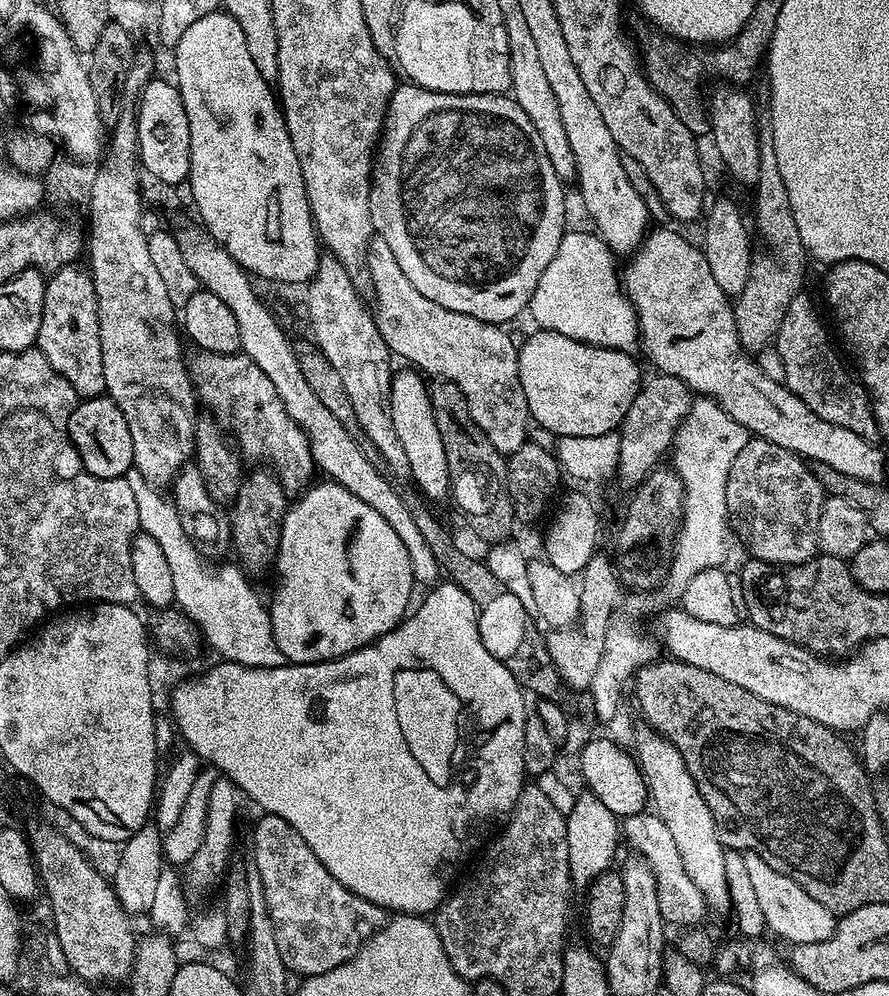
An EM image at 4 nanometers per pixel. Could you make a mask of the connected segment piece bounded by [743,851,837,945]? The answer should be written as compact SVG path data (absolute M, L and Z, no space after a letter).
M754 851L744 853L743 861L746 871L749 872L750 882L753 883L753 889L757 893L765 927L770 932L773 931L793 945L826 941L832 936L836 929L835 913L811 898L810 894L802 890L788 875L780 874L767 866L766 862L763 862Z

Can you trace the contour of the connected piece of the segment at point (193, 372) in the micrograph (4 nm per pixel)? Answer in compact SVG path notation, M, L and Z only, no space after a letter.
M193 351L193 356L187 357L188 374L192 378L192 387L196 389L199 403L204 404L209 413L215 416L225 429L234 437L234 443L240 449L241 457L245 461L257 460L257 465L267 465L274 473L285 493L299 494L313 483L314 463L312 451L308 445L308 435L290 418L286 412L286 406L282 406L282 398L278 398L278 390L274 390L274 382L254 366L254 362L243 352L226 354L214 354L213 352Z

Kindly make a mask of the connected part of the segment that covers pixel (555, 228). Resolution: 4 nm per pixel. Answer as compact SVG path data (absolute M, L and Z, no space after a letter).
M411 82L397 83L394 94L388 103L388 112L384 116L384 127L382 135L378 141L378 151L374 156L372 166L372 189L370 190L370 218L372 219L372 227L375 235L379 239L386 242L386 246L390 246L390 251L394 253L394 262L398 262L398 266L402 266L402 274L406 274L406 278L410 278L410 283L414 286L414 290L421 292L426 298L430 298L430 302L438 302L438 306L446 306L446 310L454 310L458 314L470 314L470 318L478 318L487 324L507 325L507 320L512 320L520 311L527 309L532 302L532 295L538 286L538 278L542 278L542 273L546 271L546 266L550 266L554 254L558 254L558 242L562 242L566 225L564 225L564 188L560 176L554 170L554 166L550 162L550 158L546 158L546 146L542 146L542 138L538 138L538 130L534 130L534 122L530 122L530 117L526 114L526 110L522 110L522 106L518 106L511 95L508 94L489 94L487 92L467 92L466 94L454 94L453 92L435 92L434 90L426 90L419 88L418 85Z

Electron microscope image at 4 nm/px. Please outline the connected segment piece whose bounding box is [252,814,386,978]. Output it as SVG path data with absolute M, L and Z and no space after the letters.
M267 814L261 817L252 832L252 856L256 859L254 871L262 882L266 910L274 926L274 942L278 942L278 954L282 954L282 962L288 967L289 973L296 975L297 972L297 977L300 978L326 974L326 970L334 970L350 962L350 958L358 954L368 939L384 927L385 909L346 890L346 886L342 886L342 882L338 882L338 878L334 878L334 874L330 874L322 862L318 862L314 850L302 842L302 834L298 834L290 822Z

